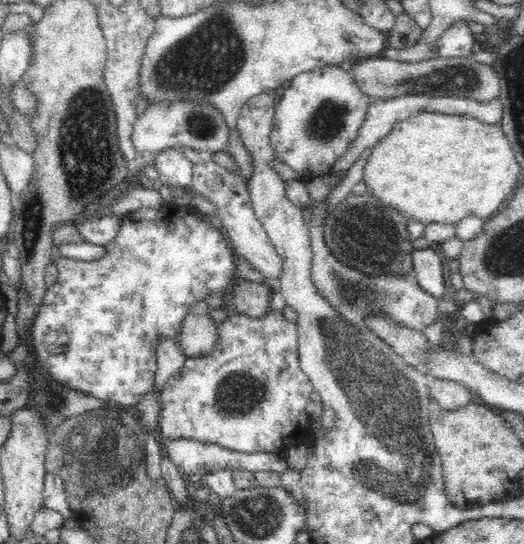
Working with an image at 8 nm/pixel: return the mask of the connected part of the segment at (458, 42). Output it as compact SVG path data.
M457 20L440 33L437 45L436 57L462 58L471 56L478 47L474 40L474 33L469 28L471 20Z

